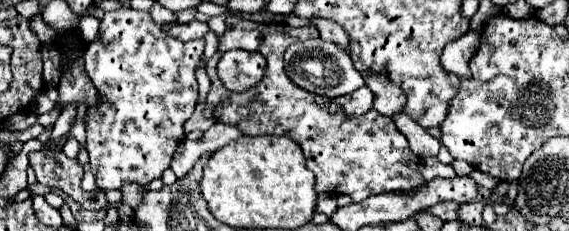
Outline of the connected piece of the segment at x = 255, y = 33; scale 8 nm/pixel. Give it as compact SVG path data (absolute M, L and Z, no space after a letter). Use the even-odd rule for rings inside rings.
M228 16L226 24L228 30L220 38L220 50L206 64L206 72L212 80L208 102L218 104L224 98L230 100L230 106L218 108L214 112L214 118L238 126L244 134L252 134L252 136L276 134L276 136L288 136L294 142L298 142L298 146L306 156L308 170L312 170L316 176L316 192L348 194L352 196L354 202L362 202L374 194L410 190L424 182L422 174L418 172L420 158L410 152L406 136L398 132L392 118L382 116L376 110L370 110L362 118L346 120L342 110L338 110L330 98L310 94L308 90L298 88L286 76L284 72L286 48L298 40L318 38L320 34L314 26L292 28L284 22L256 24L238 16ZM232 48L258 52L268 62L262 80L254 88L242 94L226 90L216 74L216 62L220 60L220 52Z

